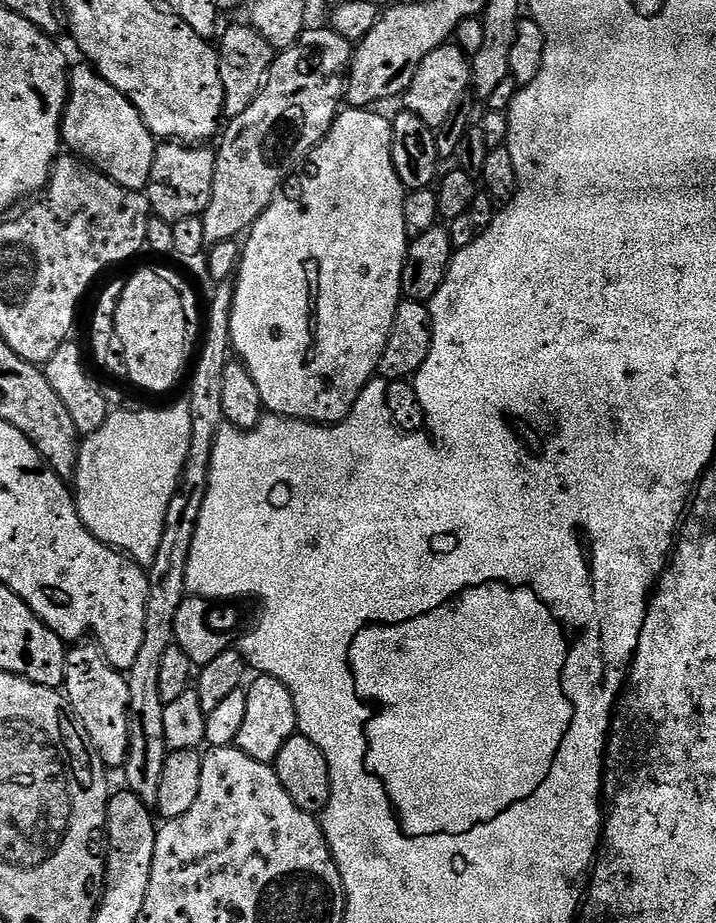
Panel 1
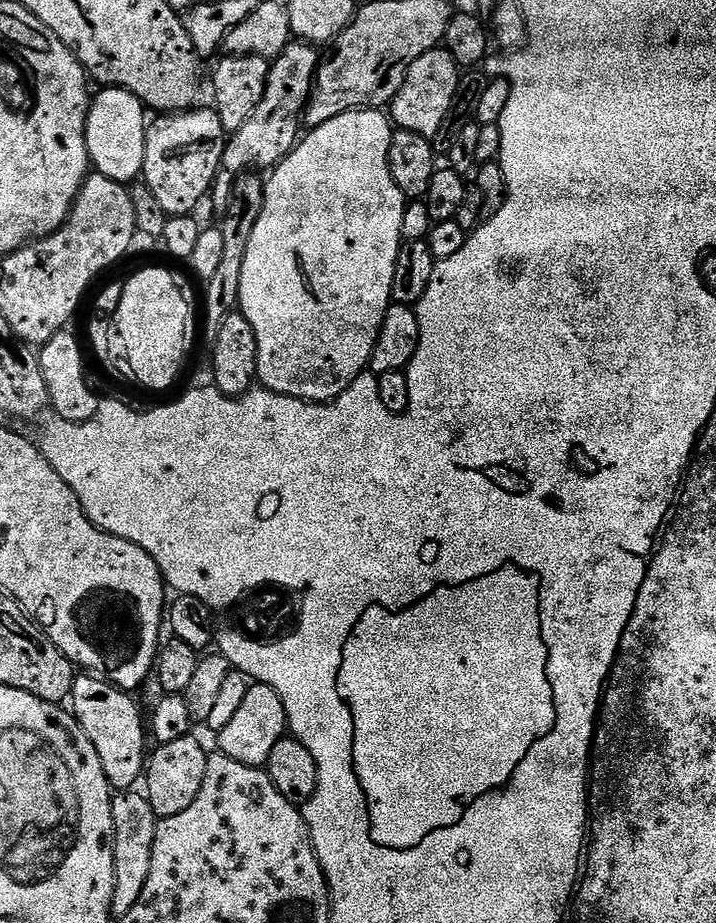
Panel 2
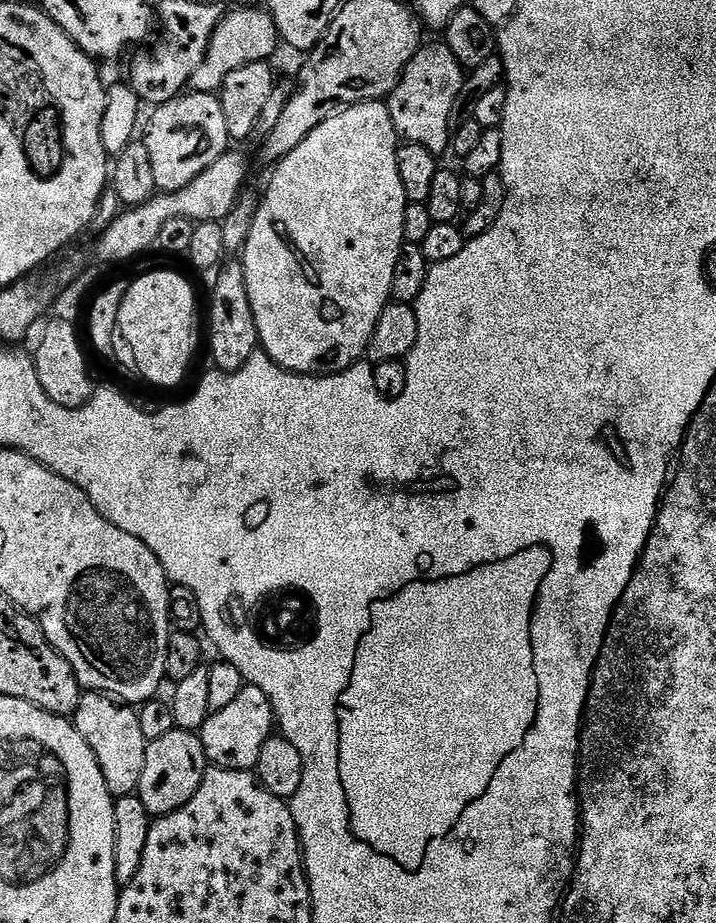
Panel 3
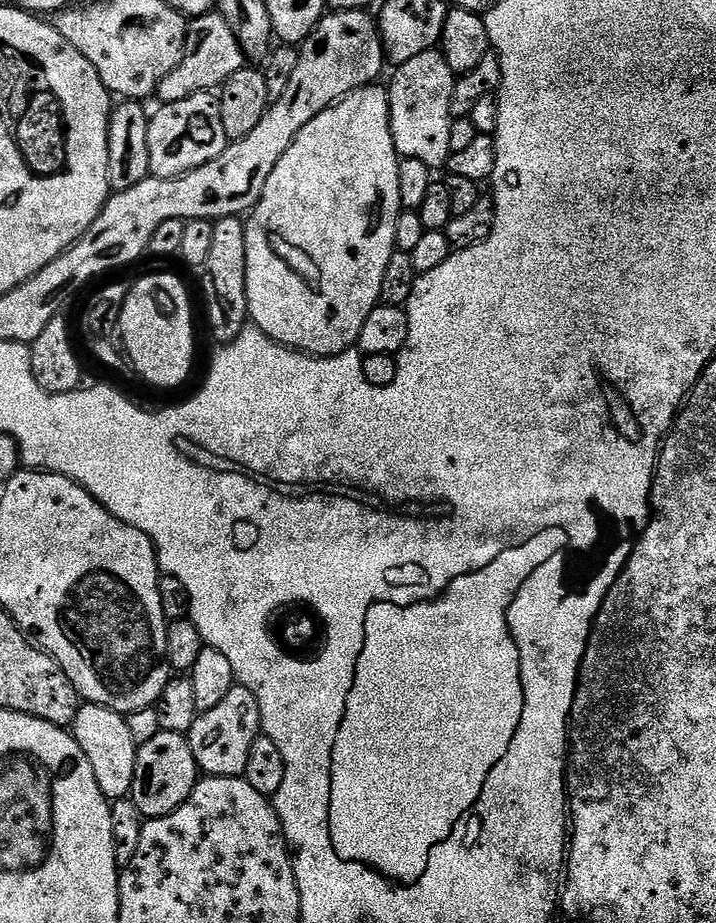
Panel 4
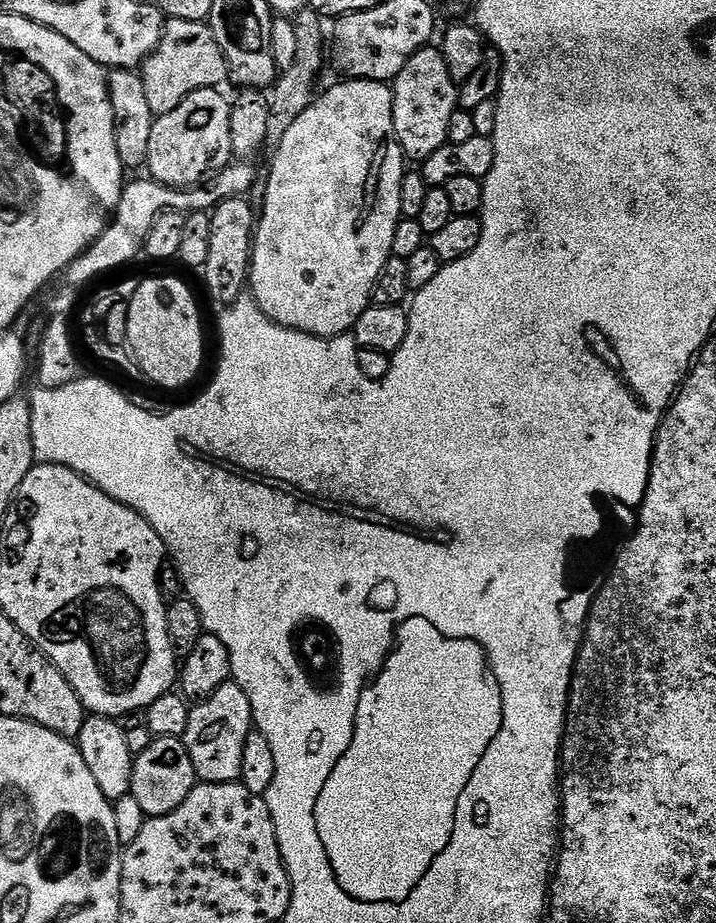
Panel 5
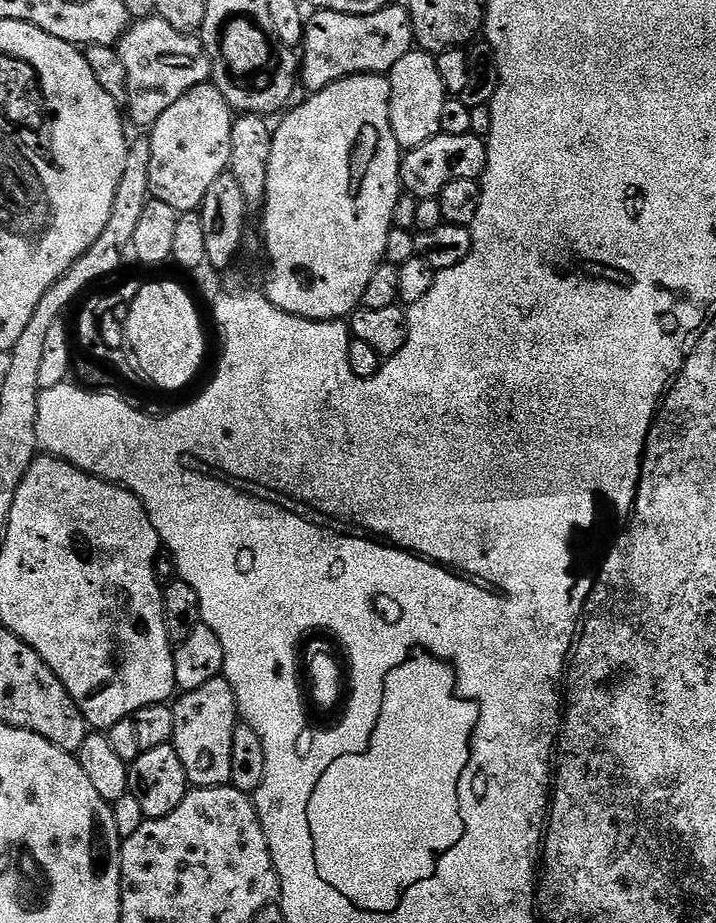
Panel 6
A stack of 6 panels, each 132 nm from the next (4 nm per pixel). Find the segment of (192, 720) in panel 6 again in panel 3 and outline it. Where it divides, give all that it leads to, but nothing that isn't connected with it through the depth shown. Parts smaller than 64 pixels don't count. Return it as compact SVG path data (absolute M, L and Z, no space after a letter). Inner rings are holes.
M246 686L230 706L225 706L223 710L211 713L208 721L199 730L200 741L208 755L209 765L218 768L229 768L239 772L252 772L258 762L258 754L262 754L262 746L268 741L269 736L274 732L274 713L270 706L270 698L262 694L262 690Z

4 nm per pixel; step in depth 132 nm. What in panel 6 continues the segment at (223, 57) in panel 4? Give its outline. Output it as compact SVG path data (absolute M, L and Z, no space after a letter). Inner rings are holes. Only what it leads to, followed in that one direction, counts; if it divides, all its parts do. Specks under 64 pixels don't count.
M157 15L135 21L120 39L118 51L126 66L126 116L140 130L151 129L158 118L182 98L182 94L194 90L199 84L209 83L212 74L212 63L199 39L174 30L170 22Z

